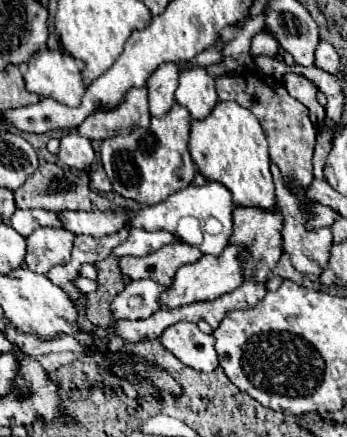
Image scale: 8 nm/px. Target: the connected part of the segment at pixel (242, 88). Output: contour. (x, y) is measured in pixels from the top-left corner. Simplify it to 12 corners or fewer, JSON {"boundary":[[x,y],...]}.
{"boundary":[[216,77],[218,101],[250,109],[284,187],[306,191],[318,127],[282,81]]}

